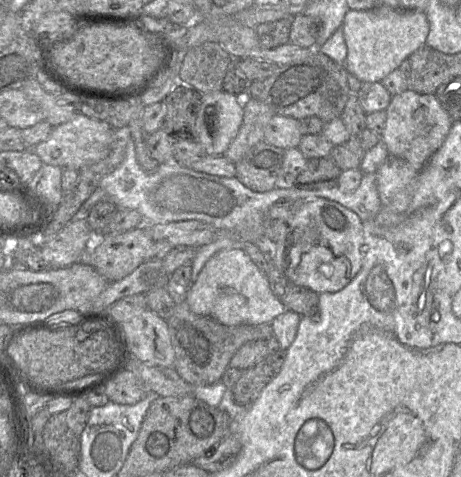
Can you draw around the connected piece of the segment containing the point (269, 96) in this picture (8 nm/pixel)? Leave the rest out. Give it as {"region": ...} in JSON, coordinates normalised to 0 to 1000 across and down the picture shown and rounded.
{"region":[[[685,111],[662,124],[603,138],[584,161],[547,170],[536,203],[577,218],[607,243],[642,252],[685,243],[703,258],[735,247],[757,203],[751,143],[705,113]]]}

